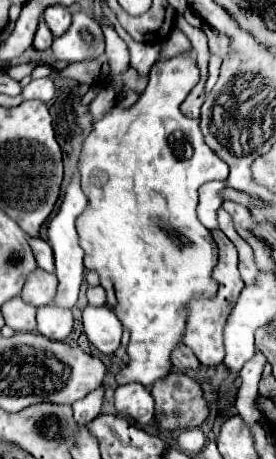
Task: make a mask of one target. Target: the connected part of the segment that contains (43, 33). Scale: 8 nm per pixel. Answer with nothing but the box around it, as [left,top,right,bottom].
[33,21,53,51]

